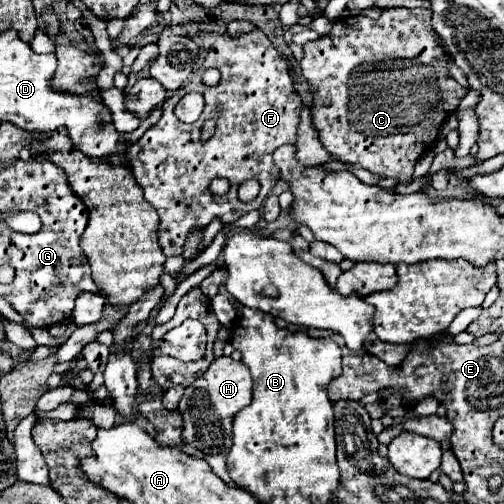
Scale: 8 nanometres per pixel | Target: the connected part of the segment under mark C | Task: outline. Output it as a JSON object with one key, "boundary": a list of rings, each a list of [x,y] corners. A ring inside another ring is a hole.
{"boundary":[[[394,7],[394,9],[384,9],[384,13],[380,15],[380,19],[370,19],[364,15],[346,15],[334,21],[332,29],[322,35],[316,41],[310,41],[304,45],[304,59],[300,61],[302,67],[302,75],[306,77],[310,89],[312,89],[312,123],[318,131],[318,137],[324,145],[324,149],[338,161],[346,163],[346,165],[360,165],[364,169],[368,169],[374,175],[380,175],[382,179],[396,179],[398,185],[402,183],[410,183],[412,181],[412,173],[414,173],[414,165],[416,161],[434,147],[440,127],[446,121],[448,115],[452,115],[460,103],[460,99],[468,93],[466,87],[462,87],[460,83],[456,83],[446,67],[446,49],[436,41],[436,33],[430,25],[430,9],[406,9],[406,7]]]}

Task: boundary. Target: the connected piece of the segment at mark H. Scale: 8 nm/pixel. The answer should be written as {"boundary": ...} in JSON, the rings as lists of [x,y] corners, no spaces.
{"boundary":[[[216,357],[210,367],[198,377],[190,387],[186,387],[180,399],[180,411],[184,417],[184,441],[204,453],[222,453],[226,455],[232,447],[232,417],[252,401],[252,375],[250,369],[242,361],[234,361],[232,357]]]}

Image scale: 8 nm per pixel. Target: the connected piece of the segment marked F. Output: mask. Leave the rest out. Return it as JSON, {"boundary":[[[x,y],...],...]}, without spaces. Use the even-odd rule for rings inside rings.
{"boundary":[[[260,29],[238,37],[228,33],[218,35],[200,73],[164,101],[160,121],[128,147],[128,157],[134,167],[132,173],[144,189],[146,201],[152,203],[160,215],[158,237],[166,257],[182,253],[184,237],[192,225],[208,225],[214,217],[220,217],[224,223],[234,223],[244,213],[260,209],[280,177],[280,171],[272,163],[272,151],[284,143],[296,141],[302,99],[294,91],[286,59]],[[210,67],[216,67],[222,75],[216,87],[208,87],[200,81],[200,73]],[[188,91],[202,93],[206,105],[196,123],[182,127],[172,111]],[[206,119],[216,119],[216,133],[210,141],[200,143],[200,127]],[[214,177],[226,177],[230,181],[232,187],[226,195],[218,197],[208,191]],[[248,179],[256,179],[262,189],[256,199],[242,203],[238,199],[238,187]]]}

